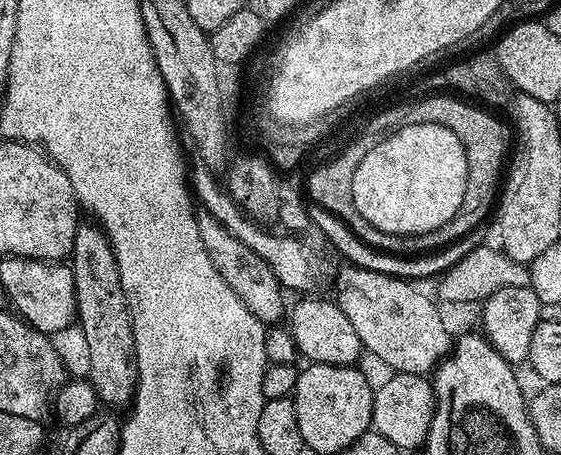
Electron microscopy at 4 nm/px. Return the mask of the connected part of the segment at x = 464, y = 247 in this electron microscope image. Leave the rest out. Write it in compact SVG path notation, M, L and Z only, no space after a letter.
M318 206L309 208L309 217L311 224L324 233L329 243L344 257L349 264L361 267L364 270L380 271L381 274L388 274L391 277L399 277L402 280L417 281L416 279L437 278L447 270L460 263L465 255L470 255L476 248L487 244L489 240L488 229L484 225L478 225L470 231L463 232L461 239L453 241L447 248L440 252L422 254L419 257L404 257L399 254L382 253L367 244L360 242L354 232L344 224L338 217L324 211Z

